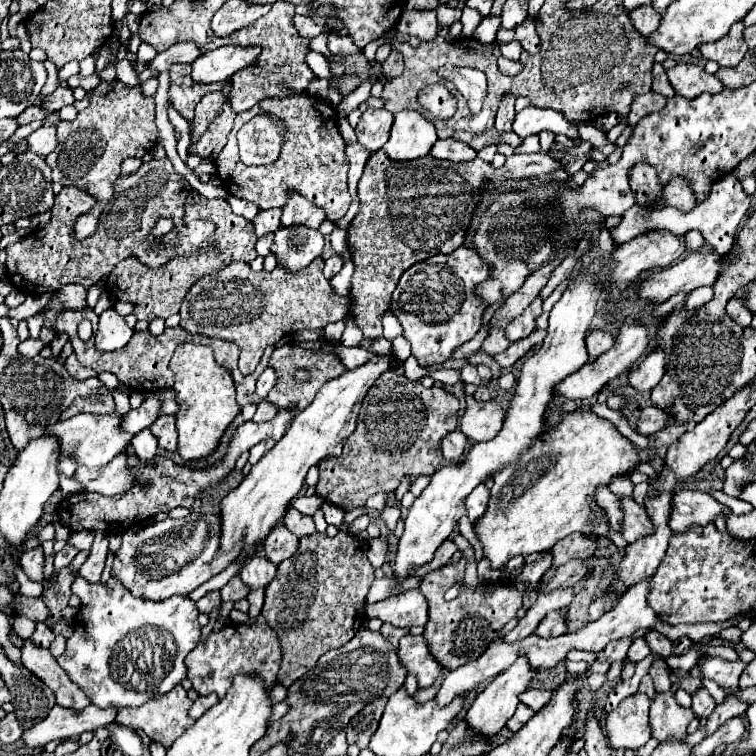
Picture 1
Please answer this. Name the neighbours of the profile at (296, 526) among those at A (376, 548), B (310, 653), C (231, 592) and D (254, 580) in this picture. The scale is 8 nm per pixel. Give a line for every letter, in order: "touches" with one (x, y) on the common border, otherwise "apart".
A: apart
B: touches (308, 534)
C: apart
D: apart

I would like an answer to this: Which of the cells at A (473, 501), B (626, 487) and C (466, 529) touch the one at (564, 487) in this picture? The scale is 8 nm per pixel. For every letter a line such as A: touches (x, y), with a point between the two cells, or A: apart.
A: touches (486, 508)
B: touches (617, 476)
C: touches (479, 541)

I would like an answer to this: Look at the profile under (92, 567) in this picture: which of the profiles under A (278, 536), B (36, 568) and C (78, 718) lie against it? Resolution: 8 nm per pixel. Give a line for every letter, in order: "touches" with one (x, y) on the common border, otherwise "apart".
A: apart
B: apart
C: apart

